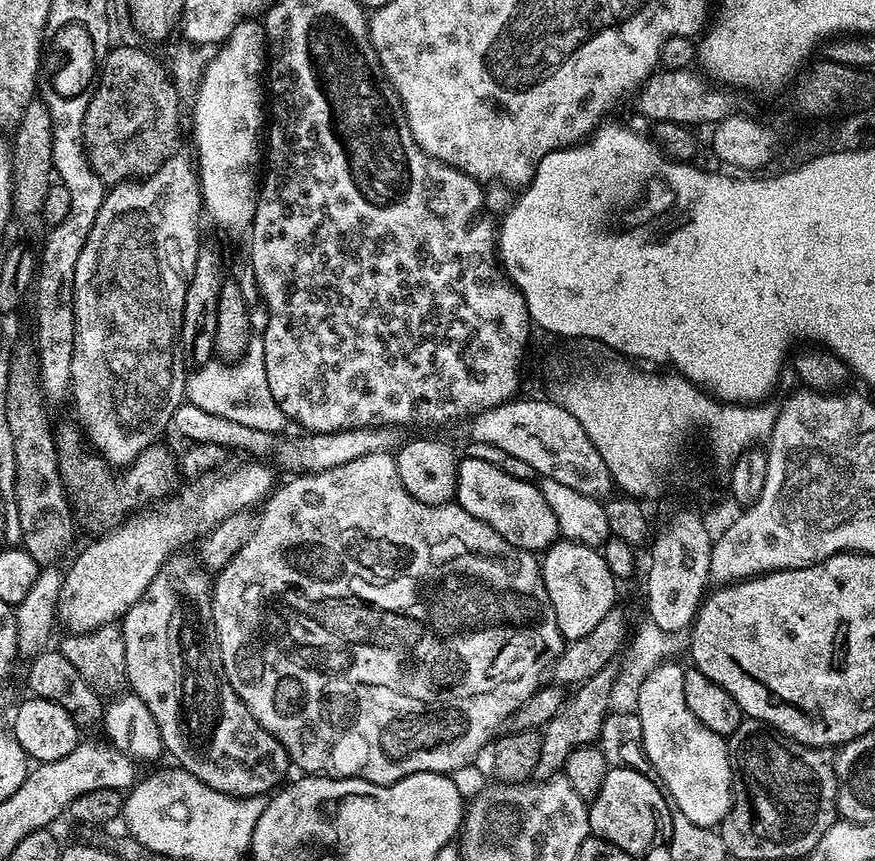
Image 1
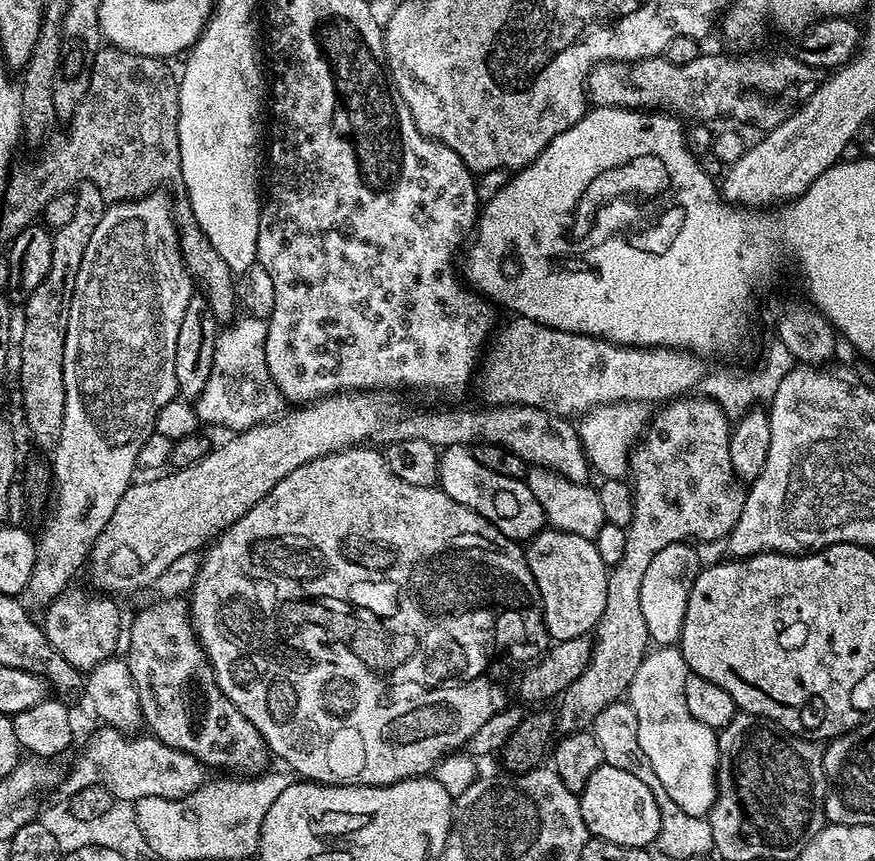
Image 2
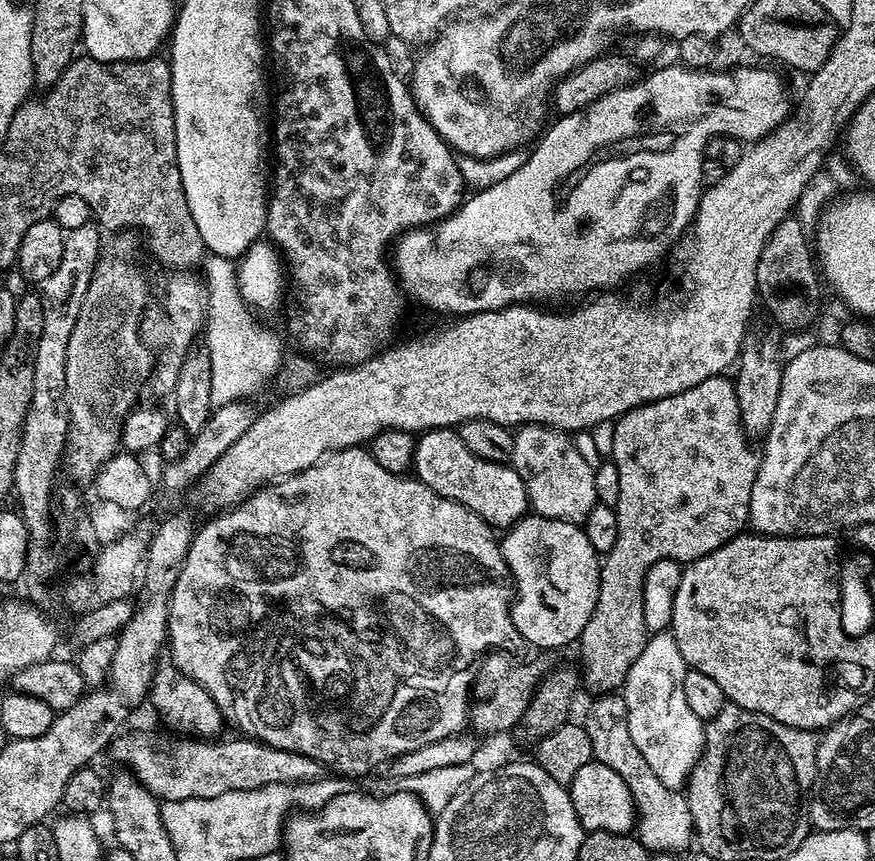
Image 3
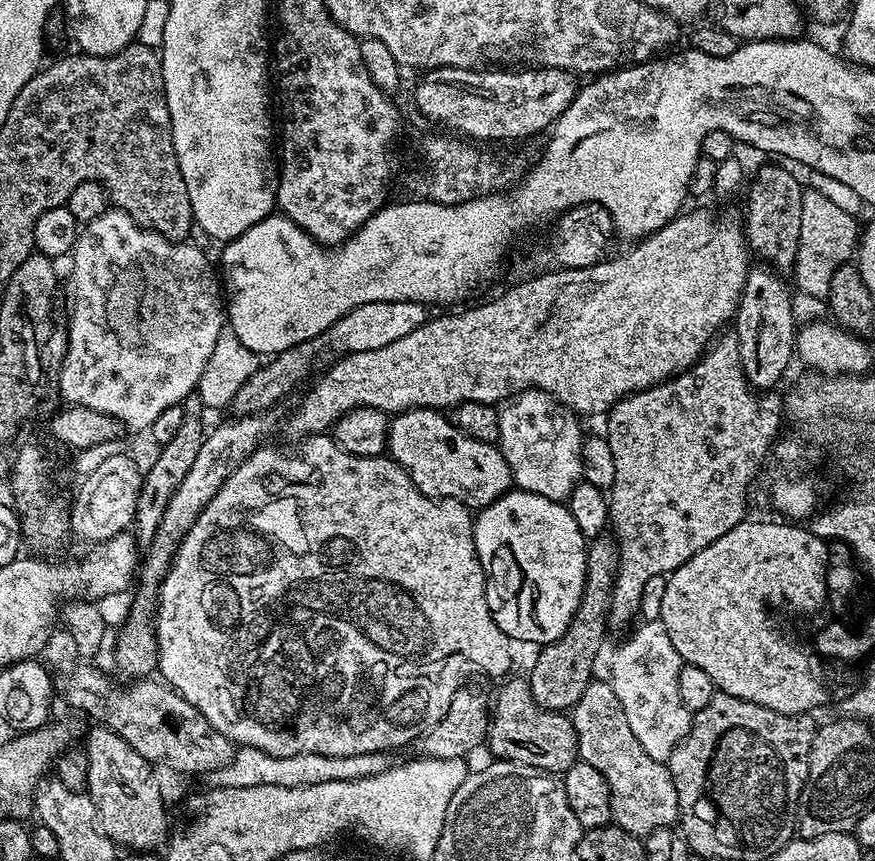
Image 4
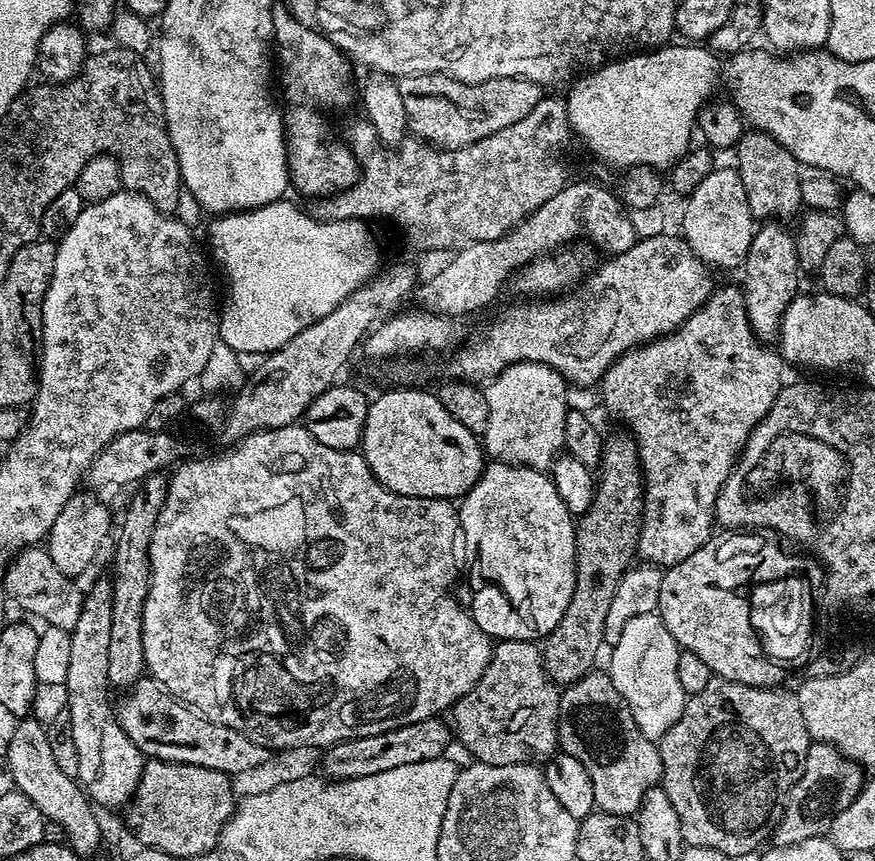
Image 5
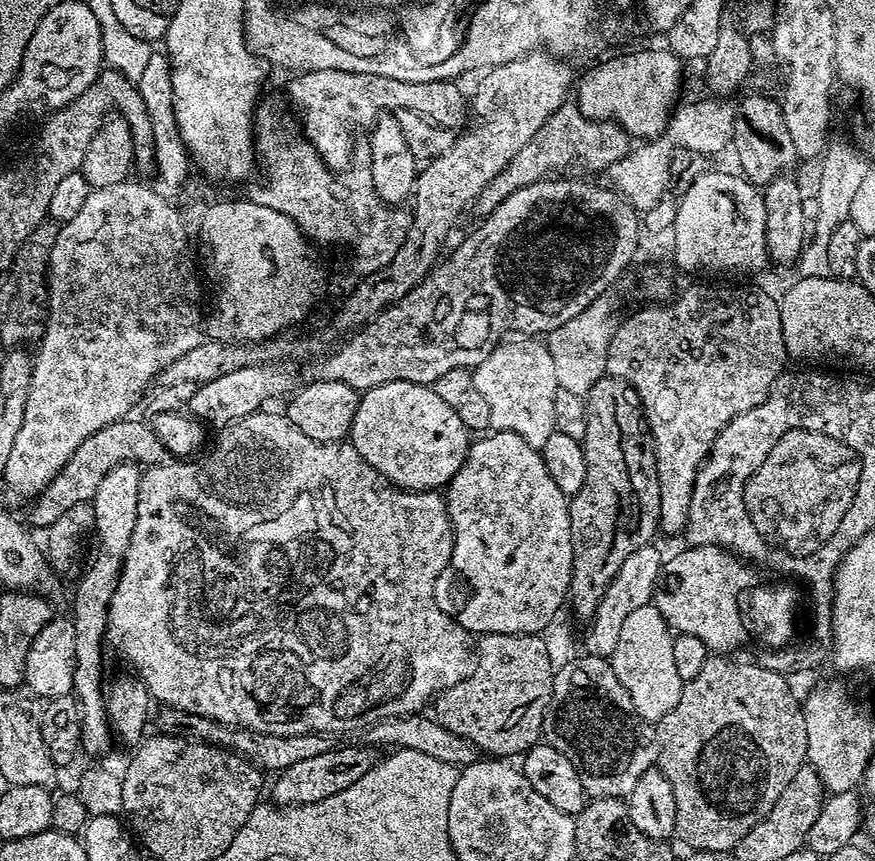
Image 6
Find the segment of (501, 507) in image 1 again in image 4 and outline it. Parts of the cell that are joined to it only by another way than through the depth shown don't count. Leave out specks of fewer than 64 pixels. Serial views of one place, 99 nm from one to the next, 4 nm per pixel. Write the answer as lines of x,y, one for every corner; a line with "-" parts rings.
411,408
409,412
393,415
388,426
388,452
391,459
404,467
405,474
422,494
457,500
470,510
485,508
513,487
512,471
506,466
499,447
462,434
443,411
435,408

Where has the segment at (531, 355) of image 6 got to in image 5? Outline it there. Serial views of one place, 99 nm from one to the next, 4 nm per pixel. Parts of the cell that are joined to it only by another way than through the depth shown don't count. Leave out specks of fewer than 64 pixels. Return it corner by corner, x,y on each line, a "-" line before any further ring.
522,360
502,369
484,388
490,405
490,422
482,433
485,453
506,464
551,469
564,448
568,389
564,377
546,364

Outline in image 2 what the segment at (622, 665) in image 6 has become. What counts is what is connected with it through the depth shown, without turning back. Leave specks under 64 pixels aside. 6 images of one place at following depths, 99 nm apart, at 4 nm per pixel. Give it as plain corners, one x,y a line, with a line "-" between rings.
656,646
644,657
638,666
638,674
634,674
634,682
628,687
626,699
631,704
634,714
638,714
638,746
642,746
642,754
650,758
650,766
654,766
654,774
666,794
686,810
691,816
707,817
716,801
716,768
718,762
717,729
702,726
690,709
686,707
686,678
690,675
688,663
682,658
679,647

